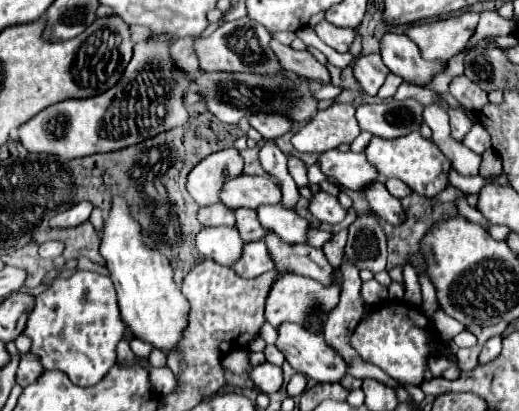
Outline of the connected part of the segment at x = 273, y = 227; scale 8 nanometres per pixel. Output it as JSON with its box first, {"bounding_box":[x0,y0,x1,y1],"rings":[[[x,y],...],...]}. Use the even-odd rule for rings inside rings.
{"bounding_box":[258,205,312,245],"rings":[[[266,205],[258,209],[258,219],[266,229],[276,233],[280,241],[288,245],[308,245],[308,233],[312,227],[296,211],[284,209],[282,205]]]}

